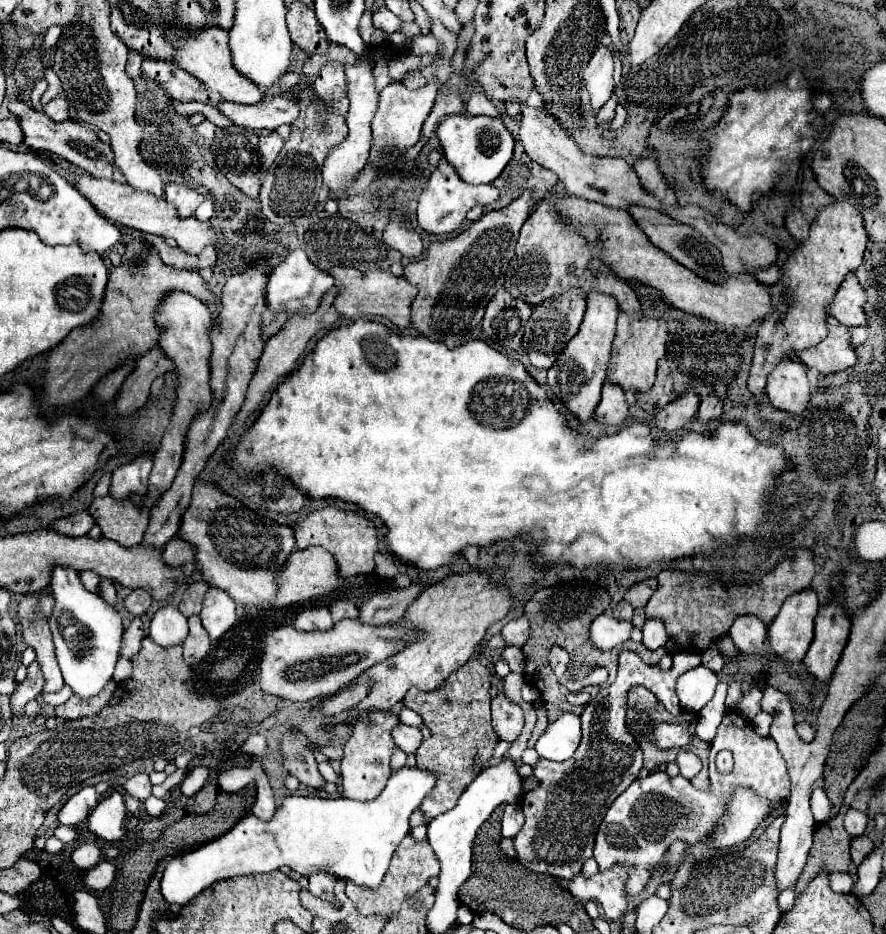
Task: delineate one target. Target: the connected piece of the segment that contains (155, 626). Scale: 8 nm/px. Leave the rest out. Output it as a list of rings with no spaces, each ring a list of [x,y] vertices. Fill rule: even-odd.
[[[173,605],[161,607],[151,619],[149,639],[153,639],[161,647],[183,645],[183,641],[187,639],[187,633],[189,629],[187,629],[185,615]]]

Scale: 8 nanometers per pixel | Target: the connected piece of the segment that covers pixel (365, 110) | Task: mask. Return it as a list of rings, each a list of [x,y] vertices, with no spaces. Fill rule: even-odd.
[[[357,59],[355,63],[347,63],[345,75],[349,79],[349,101],[351,101],[351,109],[347,115],[349,133],[347,133],[345,141],[339,143],[337,147],[333,147],[325,159],[323,183],[331,191],[341,191],[341,187],[345,187],[345,183],[353,183],[353,179],[357,179],[357,175],[359,175],[359,169],[365,167],[367,157],[369,157],[369,147],[371,147],[371,121],[373,121],[373,115],[375,115],[377,103],[379,103],[379,91],[375,89],[371,61]]]

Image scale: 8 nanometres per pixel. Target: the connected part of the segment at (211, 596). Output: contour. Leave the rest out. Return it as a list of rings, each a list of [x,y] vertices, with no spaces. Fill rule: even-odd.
[[[211,587],[205,593],[203,609],[201,609],[199,617],[201,617],[203,627],[207,629],[209,637],[213,641],[217,641],[225,631],[229,631],[235,625],[235,621],[237,621],[237,605],[223,589]]]

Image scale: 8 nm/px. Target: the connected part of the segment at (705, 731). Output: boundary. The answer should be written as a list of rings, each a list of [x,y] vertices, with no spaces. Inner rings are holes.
[[[719,681],[713,699],[699,713],[697,735],[707,743],[711,743],[715,739],[717,727],[719,727],[721,719],[725,717],[725,695],[727,695],[727,683]]]

